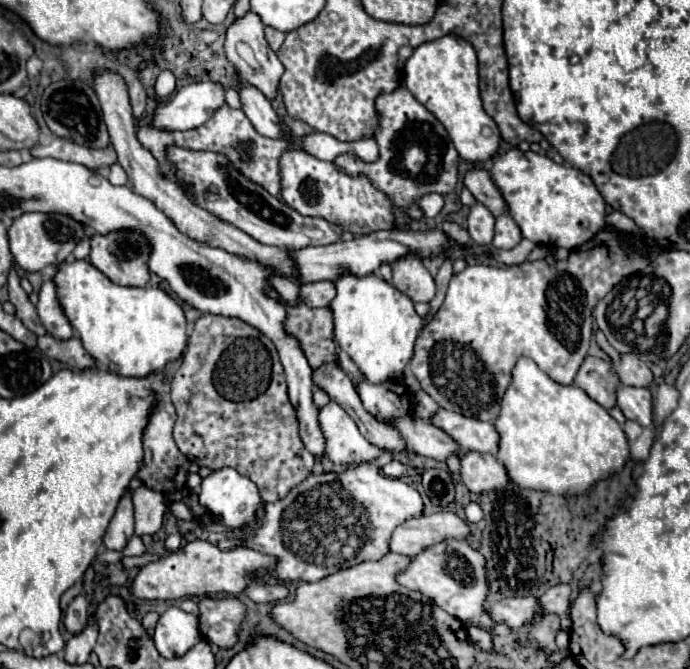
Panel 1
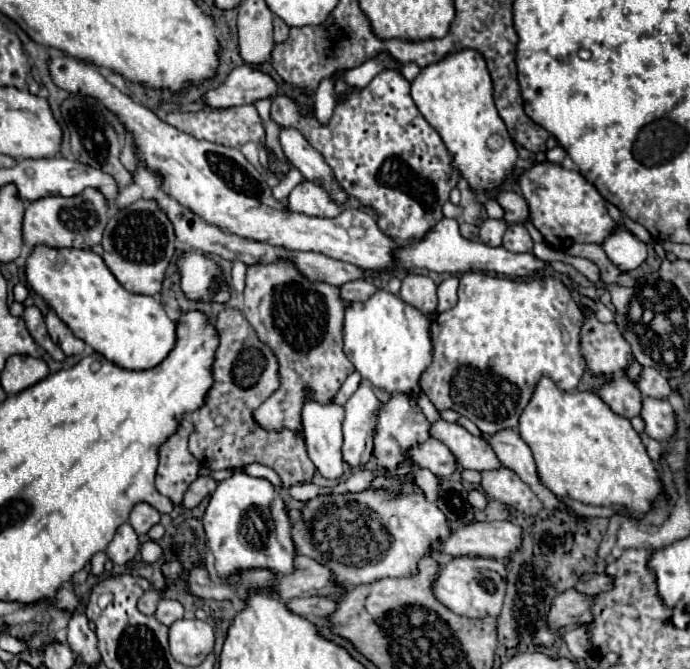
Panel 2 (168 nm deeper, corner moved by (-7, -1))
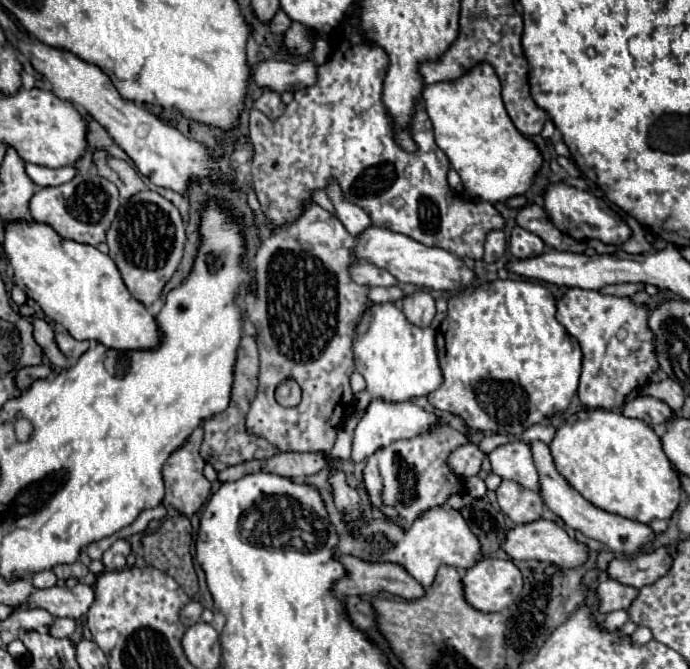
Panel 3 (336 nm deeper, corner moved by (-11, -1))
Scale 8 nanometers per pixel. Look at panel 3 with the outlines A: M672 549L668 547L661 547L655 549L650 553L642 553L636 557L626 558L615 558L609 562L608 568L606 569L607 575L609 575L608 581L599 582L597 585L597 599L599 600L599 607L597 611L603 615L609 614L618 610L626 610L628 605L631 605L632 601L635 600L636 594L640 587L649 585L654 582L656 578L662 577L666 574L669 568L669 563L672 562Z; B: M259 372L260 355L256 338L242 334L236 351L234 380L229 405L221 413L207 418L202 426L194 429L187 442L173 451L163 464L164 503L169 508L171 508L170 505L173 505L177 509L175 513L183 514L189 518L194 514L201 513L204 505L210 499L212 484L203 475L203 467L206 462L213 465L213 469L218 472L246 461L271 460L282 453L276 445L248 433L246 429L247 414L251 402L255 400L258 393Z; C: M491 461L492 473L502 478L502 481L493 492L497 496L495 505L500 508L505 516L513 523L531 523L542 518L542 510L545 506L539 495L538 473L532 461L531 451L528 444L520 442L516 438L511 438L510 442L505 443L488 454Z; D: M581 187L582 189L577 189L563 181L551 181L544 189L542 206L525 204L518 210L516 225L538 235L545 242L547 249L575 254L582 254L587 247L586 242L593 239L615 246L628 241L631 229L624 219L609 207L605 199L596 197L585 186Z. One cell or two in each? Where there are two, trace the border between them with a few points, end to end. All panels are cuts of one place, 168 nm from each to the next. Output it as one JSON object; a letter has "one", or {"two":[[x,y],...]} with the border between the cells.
{"A":{"two":[[609,579],[611,578],[620,584],[634,587],[637,590]]},"B":{"two":[[202,426],[203,437],[198,453],[205,462]]},"C":{"two":[[502,479],[514,480],[537,492]]},"D":{"two":[[542,206],[541,208],[556,228],[576,240],[585,242]]}}

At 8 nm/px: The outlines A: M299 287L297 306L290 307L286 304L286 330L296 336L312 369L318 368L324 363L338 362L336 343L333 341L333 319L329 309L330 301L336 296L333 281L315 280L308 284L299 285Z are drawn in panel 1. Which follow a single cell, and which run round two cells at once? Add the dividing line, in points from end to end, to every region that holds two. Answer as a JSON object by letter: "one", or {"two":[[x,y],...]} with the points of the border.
{"A":{"two":[[298,299],[310,307],[328,307]]}}

